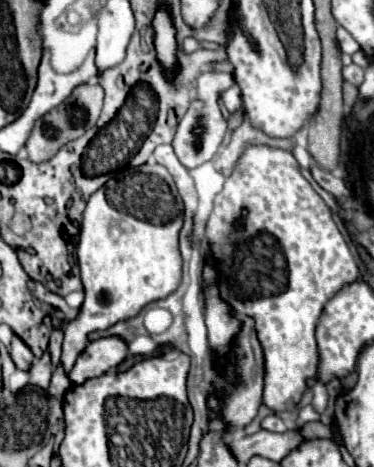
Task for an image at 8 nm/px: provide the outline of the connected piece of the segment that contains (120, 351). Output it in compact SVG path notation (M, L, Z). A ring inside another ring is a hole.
M107 336L107 338L93 340L79 354L69 378L73 384L81 384L87 378L101 376L107 370L119 366L125 356L127 356L127 342L123 338Z

